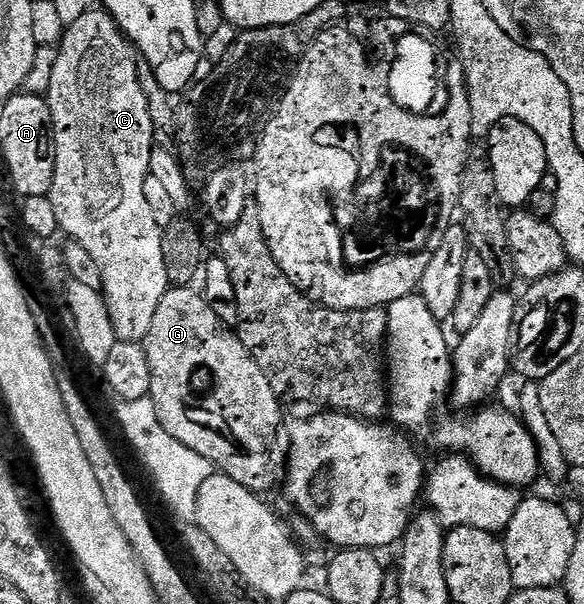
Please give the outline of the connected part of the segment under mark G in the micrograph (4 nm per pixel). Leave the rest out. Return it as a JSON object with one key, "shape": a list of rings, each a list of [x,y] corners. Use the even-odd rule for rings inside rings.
{"shape":[[[171,286],[156,309],[156,317],[152,317],[144,346],[148,353],[148,369],[152,369],[148,398],[156,405],[160,425],[164,425],[180,445],[188,445],[192,453],[200,453],[200,457],[208,460],[221,474],[244,485],[244,489],[263,493],[277,479],[279,482],[279,472],[277,475],[270,471],[270,450],[282,423],[282,407],[278,404],[281,403],[280,397],[272,389],[260,365],[256,365],[248,349],[244,349],[237,334],[222,323],[216,313],[212,313],[212,305],[208,305],[201,290],[193,286]]]}

